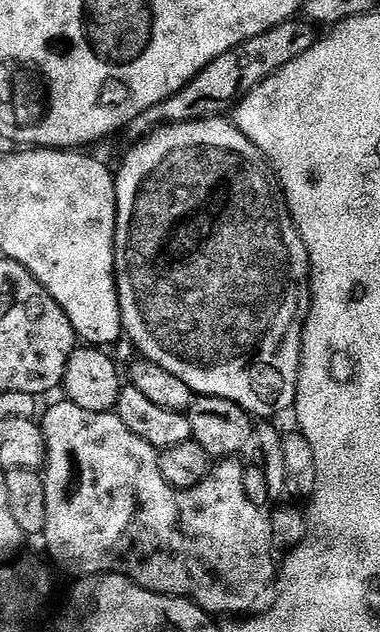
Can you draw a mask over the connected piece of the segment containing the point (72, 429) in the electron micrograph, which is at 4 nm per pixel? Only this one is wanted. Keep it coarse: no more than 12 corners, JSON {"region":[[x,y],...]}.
{"region":[[43,411],[48,554],[207,614],[276,602],[272,520],[115,412]]}

